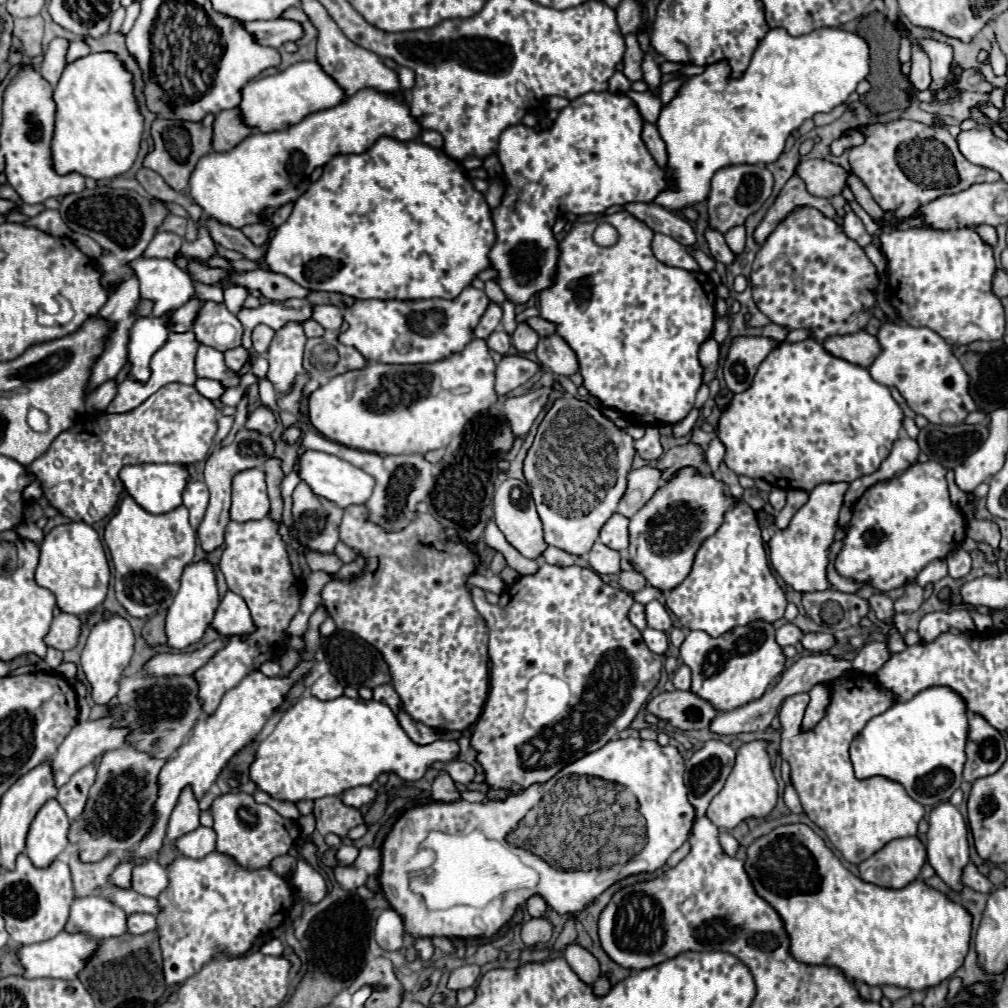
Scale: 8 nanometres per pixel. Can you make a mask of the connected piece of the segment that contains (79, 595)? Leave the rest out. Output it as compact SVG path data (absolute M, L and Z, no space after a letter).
M71 522L55 526L41 542L39 566L35 580L39 586L51 590L57 598L57 606L67 614L91 614L99 608L107 596L109 586L109 564L97 532L85 522Z

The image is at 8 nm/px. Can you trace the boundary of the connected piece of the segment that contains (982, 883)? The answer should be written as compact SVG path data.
M971 862L963 868L961 882L963 882L963 886L967 886L971 890L977 890L977 892L991 892L993 890L993 884L983 874L979 874L975 864L971 864Z

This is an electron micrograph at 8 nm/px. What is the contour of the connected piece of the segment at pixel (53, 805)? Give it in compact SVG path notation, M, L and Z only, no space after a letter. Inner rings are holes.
M49 800L35 816L27 836L25 854L33 866L47 868L69 844L69 818L57 800Z

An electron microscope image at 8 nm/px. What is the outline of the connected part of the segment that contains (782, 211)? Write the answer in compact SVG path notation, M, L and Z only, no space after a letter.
M791 176L787 180L787 184L783 186L783 190L779 192L779 196L775 198L775 202L771 204L771 208L767 210L763 222L757 226L755 230L755 242L763 244L767 240L767 236L795 210L801 206L813 206L818 209L826 217L835 220L839 225L843 224L843 219L837 215L837 212L827 198L819 198L811 196L803 184L803 180L799 176Z

